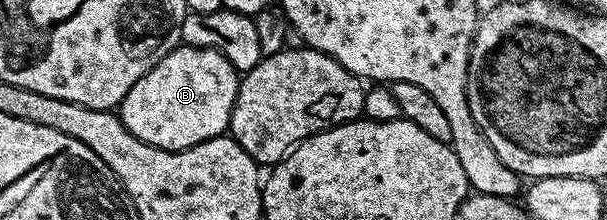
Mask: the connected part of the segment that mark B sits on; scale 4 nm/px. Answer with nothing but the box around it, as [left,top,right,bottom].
[117,43,240,151]

